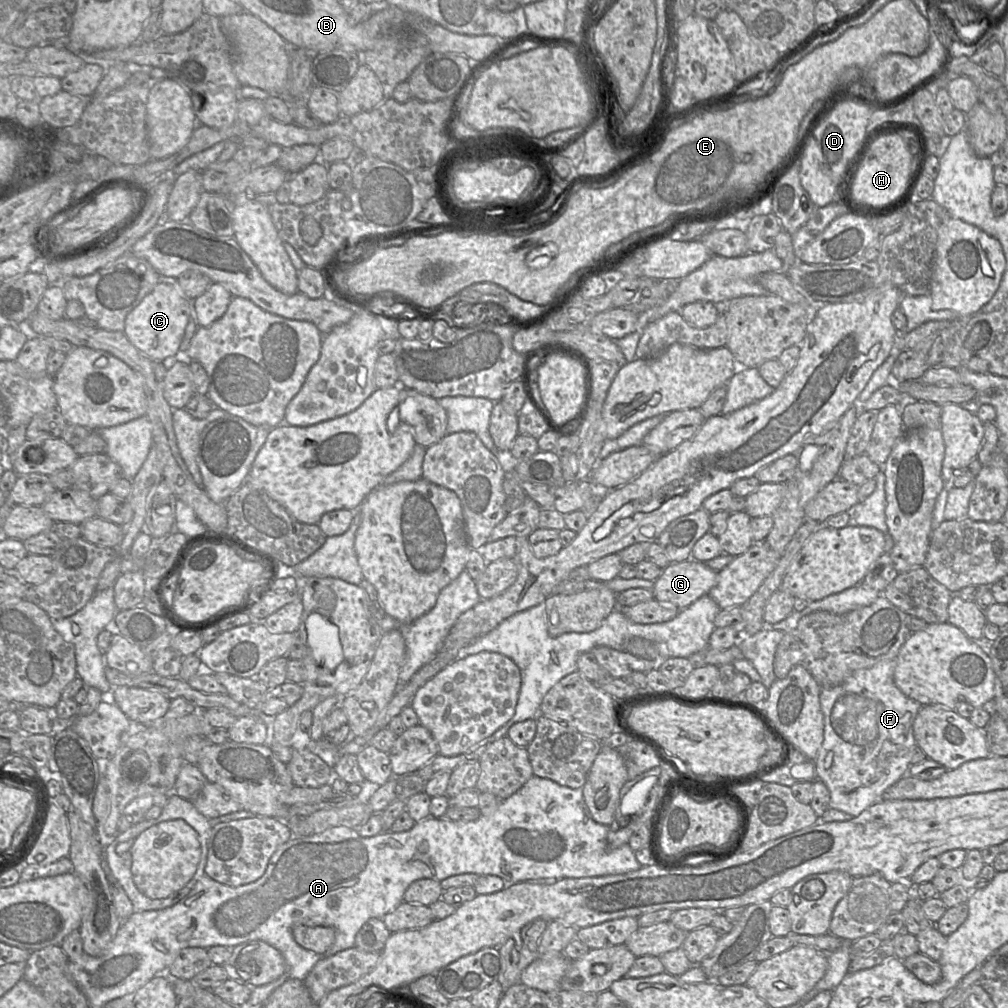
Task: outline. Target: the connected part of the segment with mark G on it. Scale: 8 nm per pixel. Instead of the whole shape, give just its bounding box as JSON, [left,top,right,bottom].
[653,558,717,609]

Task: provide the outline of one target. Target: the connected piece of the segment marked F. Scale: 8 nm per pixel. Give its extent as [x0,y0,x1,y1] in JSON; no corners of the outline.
[815,660,922,816]

